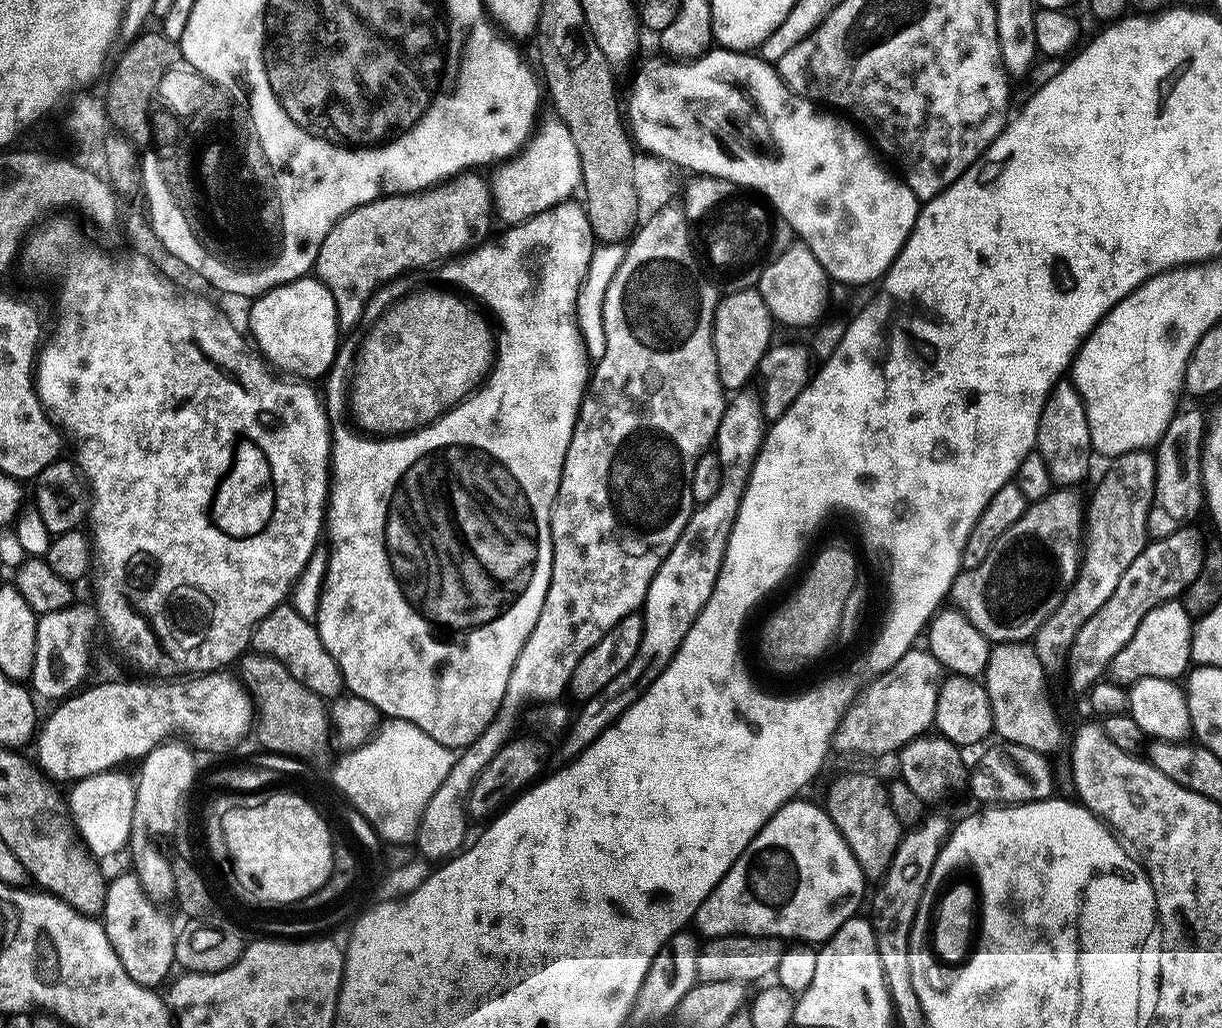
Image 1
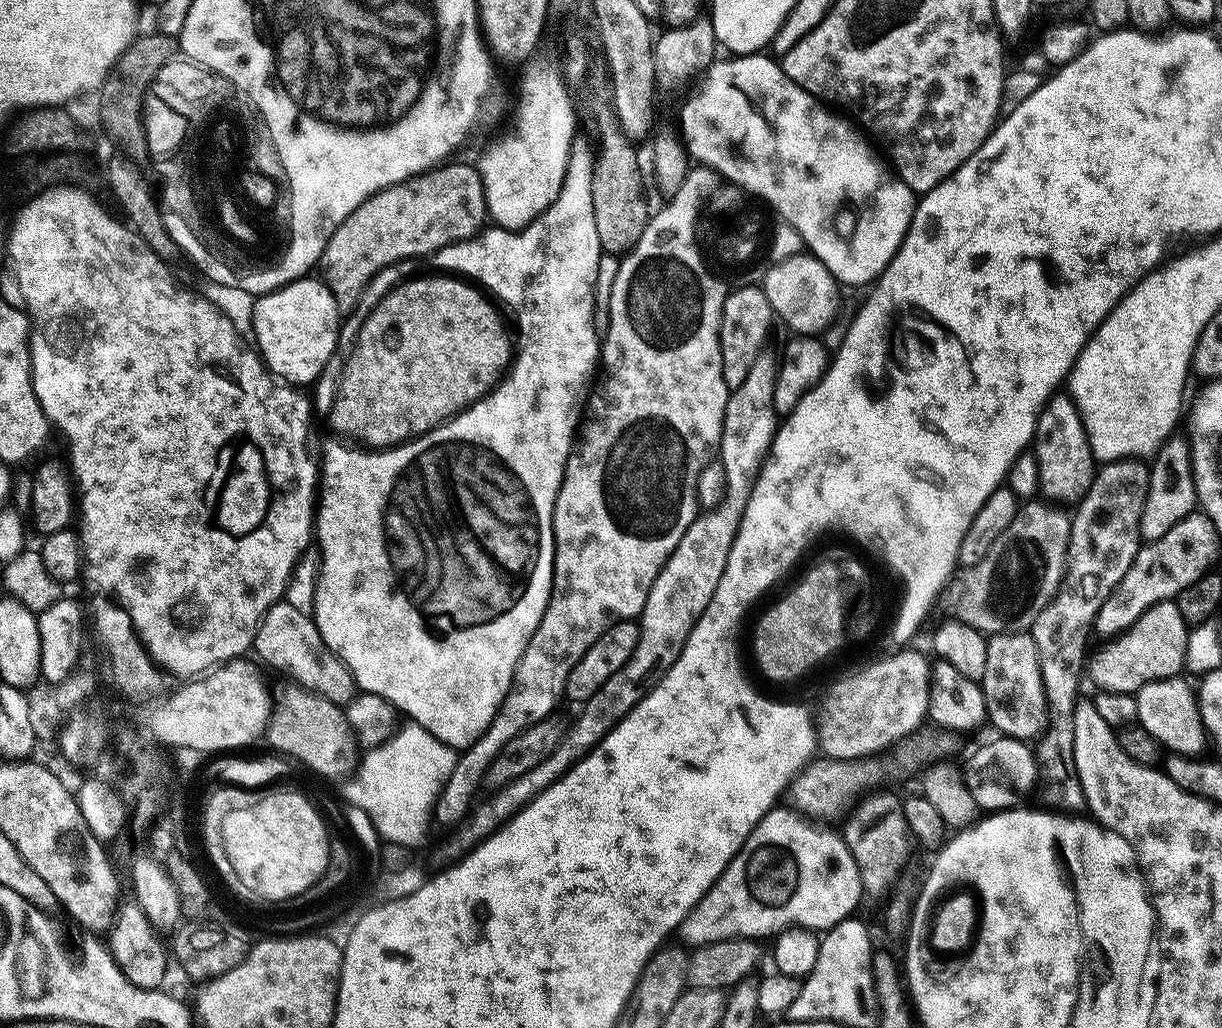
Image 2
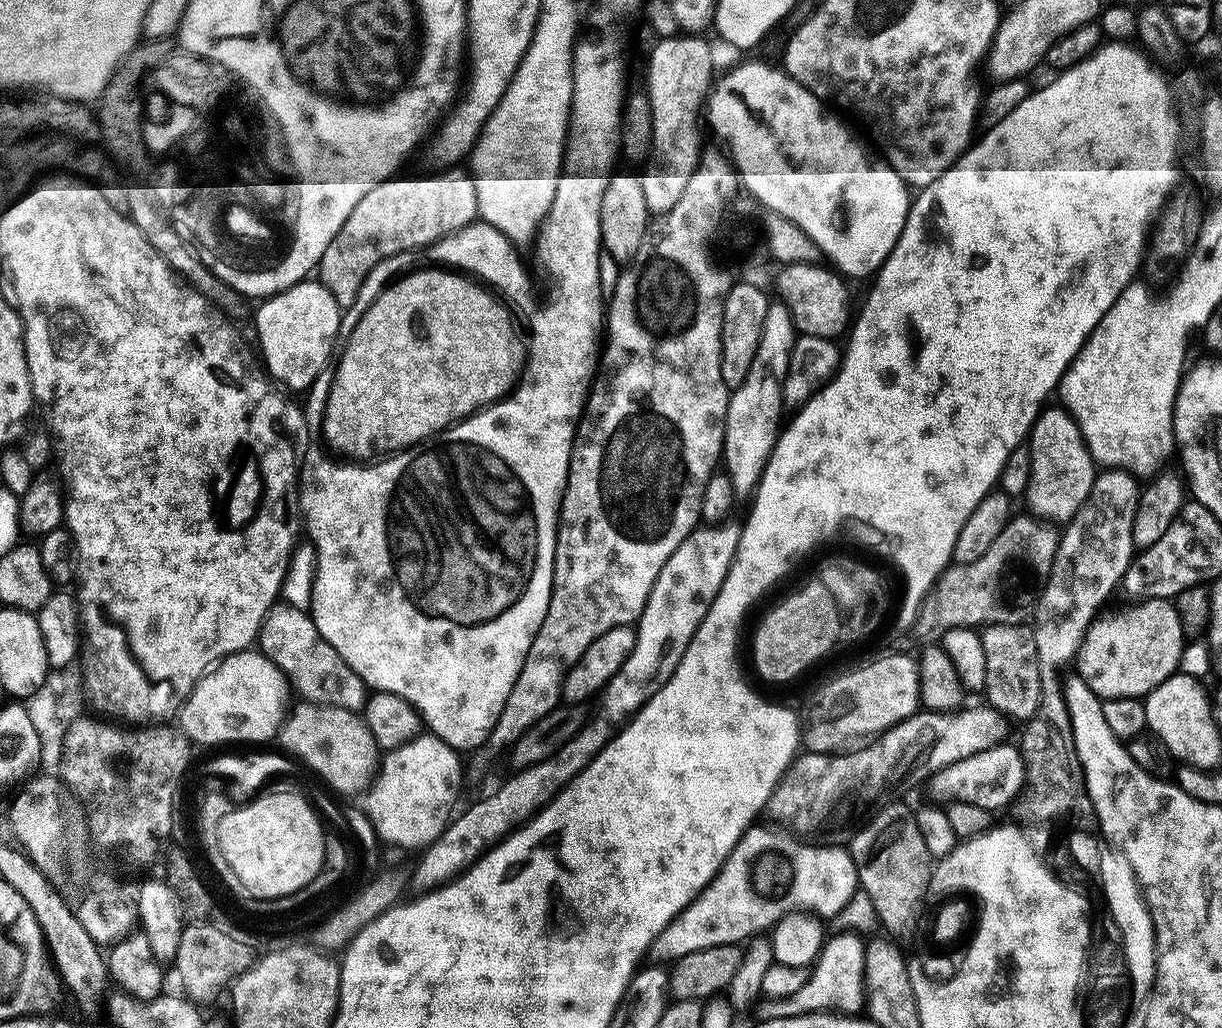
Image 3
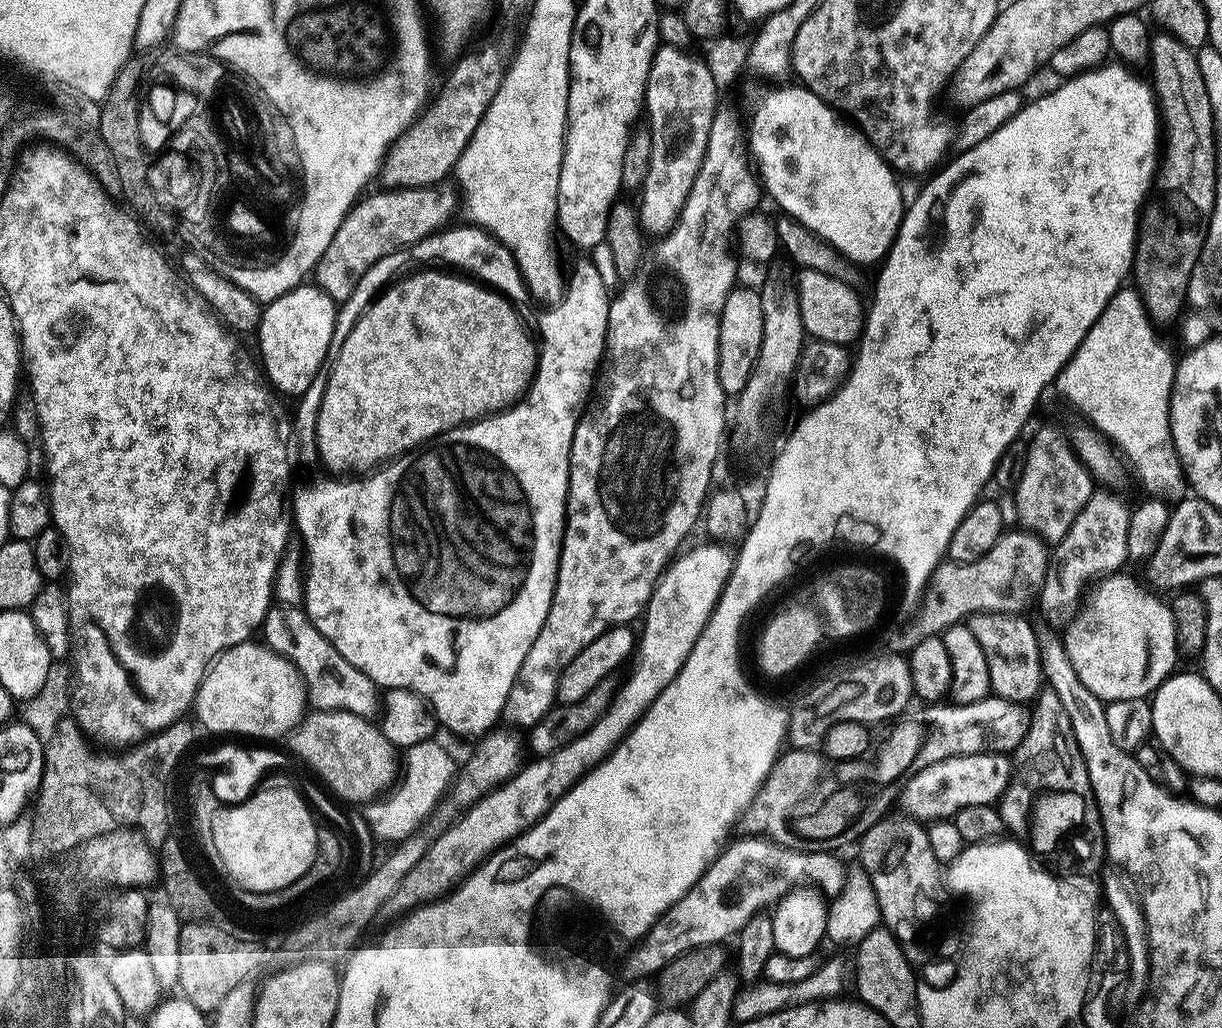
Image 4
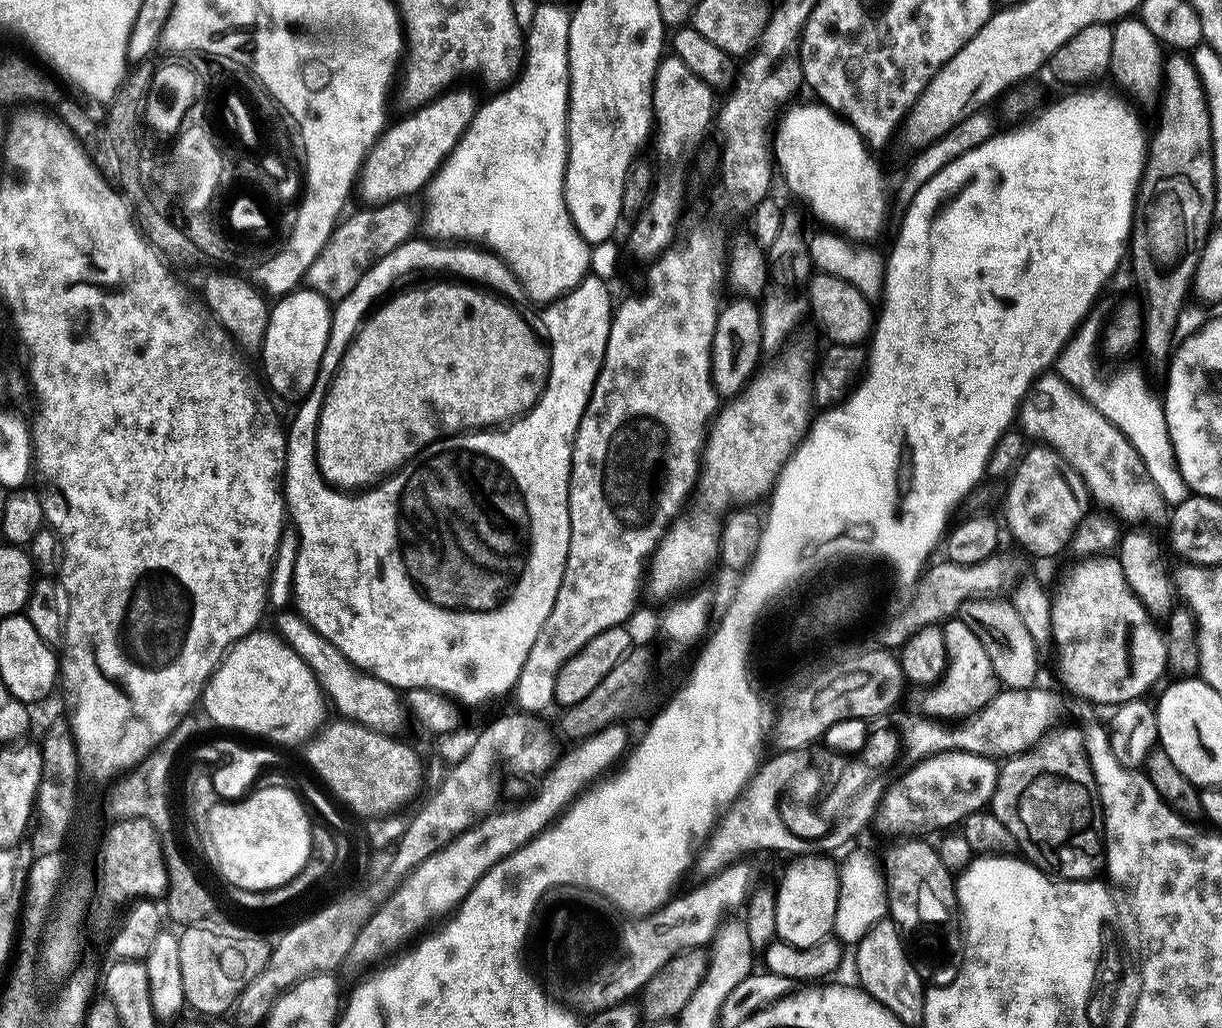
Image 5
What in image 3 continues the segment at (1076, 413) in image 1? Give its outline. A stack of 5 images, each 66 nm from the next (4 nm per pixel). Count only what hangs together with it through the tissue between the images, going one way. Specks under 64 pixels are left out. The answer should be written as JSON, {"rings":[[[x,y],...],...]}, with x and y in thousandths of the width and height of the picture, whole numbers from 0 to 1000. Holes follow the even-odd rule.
{"rings":[[[867,395],[855,396],[849,405],[848,411],[845,413],[843,439],[845,452],[841,462],[841,474],[837,481],[837,485],[841,486],[840,497],[851,508],[873,511],[889,488],[899,462],[895,445],[890,439],[881,406]]]}

